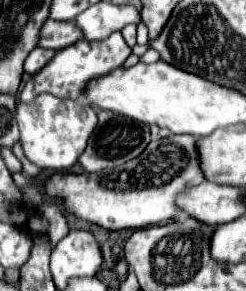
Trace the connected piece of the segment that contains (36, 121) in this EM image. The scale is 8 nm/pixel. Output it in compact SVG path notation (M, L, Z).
M43 93L31 103L17 105L17 123L21 131L19 141L31 163L35 163L39 169L67 171L85 151L87 139L97 127L97 113L91 105L83 105L73 99L57 99L49 93Z

